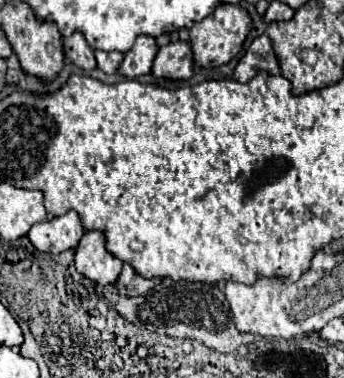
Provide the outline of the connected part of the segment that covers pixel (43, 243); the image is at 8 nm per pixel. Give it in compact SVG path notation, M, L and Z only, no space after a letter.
M68 211L66 215L54 217L50 221L36 223L28 231L30 243L38 251L52 253L52 255L58 255L66 249L78 247L82 235L84 235L84 227L82 227L80 217L78 217L76 211Z

